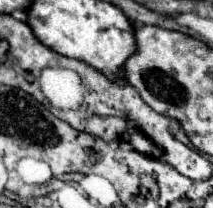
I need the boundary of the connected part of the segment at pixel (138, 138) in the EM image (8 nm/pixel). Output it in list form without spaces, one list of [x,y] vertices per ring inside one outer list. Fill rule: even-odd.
[[[130,132],[130,134],[128,134],[128,142],[130,142],[132,148],[138,150],[138,152],[150,152],[150,150],[152,150],[152,142],[150,142],[142,132]]]

